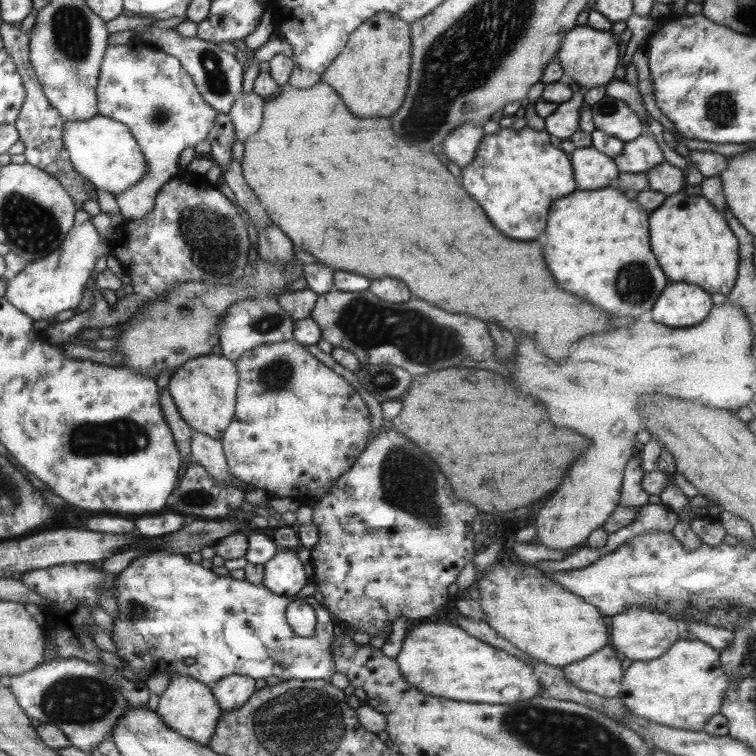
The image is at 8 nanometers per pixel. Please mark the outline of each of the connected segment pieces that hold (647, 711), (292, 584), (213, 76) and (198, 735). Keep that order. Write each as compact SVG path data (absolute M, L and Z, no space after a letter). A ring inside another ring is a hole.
M678 639L660 660L633 661L624 672L623 704L650 722L684 730L703 731L707 720L720 713L732 678L720 664L720 654L700 639Z
M280 548L279 552L263 565L263 585L276 594L292 597L304 588L306 580L308 576L304 574L304 564L298 558L296 549Z
M148 26L148 27L142 27L138 28L137 30L141 29L140 35L144 40L150 41L152 44L156 44L160 50L170 53L172 56L178 57L180 59L180 63L183 64L183 67L187 69L189 73L191 73L192 78L194 78L194 82L196 86L199 88L199 92L203 94L203 98L205 101L207 101L208 104L212 105L212 108L215 108L218 113L226 113L227 115L230 114L230 108L232 108L232 105L234 105L234 101L238 99L238 95L240 95L243 92L243 74L244 74L244 65L240 64L240 62L236 59L236 55L230 54L230 52L226 52L226 50L223 50L220 46L217 44L214 44L213 42L204 40L198 36L194 36L194 38L186 38L186 36L180 36L178 32L176 32L175 28L159 28L154 26Z
M191 676L170 679L168 687L160 695L160 702L155 711L160 715L160 719L168 724L168 727L172 727L174 731L180 732L180 735L203 745L210 744L212 735L215 734L216 727L219 726L219 720L224 713L212 688Z

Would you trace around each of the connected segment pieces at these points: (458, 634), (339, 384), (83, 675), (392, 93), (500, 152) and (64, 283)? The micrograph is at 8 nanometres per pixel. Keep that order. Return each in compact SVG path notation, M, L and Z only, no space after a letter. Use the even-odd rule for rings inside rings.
M431 620L409 627L401 651L394 658L416 689L446 700L492 705L530 702L542 696L534 665L470 636L458 625Z
M292 339L286 342L268 343L250 351L244 352L239 359L235 360L235 364L240 364L240 400L236 400L236 421L233 422L226 431L226 435L222 436L221 444L229 471L235 478L239 478L242 483L252 485L255 489L261 489L268 493L271 497L290 498L302 505L306 505L311 501L312 495L327 494L324 487L330 485L332 480L337 480L340 474L344 474L346 470L356 463L356 460L362 455L362 450L366 448L368 442L368 434L372 428L372 420L370 420L370 410L366 406L366 402L362 400L362 396L354 390L354 386L344 380L342 376L338 376L336 372L316 359L303 344Z
M56 657L24 674L11 676L10 684L12 692L18 698L18 704L29 717L36 718L44 724L57 726L70 739L71 746L84 752L92 752L94 747L111 738L112 727L116 727L120 722L120 717L126 713L125 696L120 692L118 682L88 660Z
M390 12L379 13L364 22L358 30L352 32L343 52L340 52L338 58L321 74L321 82L332 84L332 88L336 88L336 92L340 92L340 96L344 96L344 104L348 104L348 108L352 108L352 112L356 112L356 116L360 116L360 118L392 116L402 106L406 90L408 90L413 46L410 23Z
M527 126L520 130L502 127L496 134L485 134L472 164L461 173L464 188L492 216L492 224L506 236L524 242L542 236L555 200L578 190L569 154L550 144L545 129L537 131Z
M88 220L83 224L75 224L64 239L60 248L56 248L52 255L44 259L28 262L26 268L18 274L8 276L6 294L9 300L32 318L32 320L49 320L62 310L76 309L82 300L82 290L88 278L92 276L92 268L98 256L106 258L112 254L110 244L102 244L100 234L96 232L94 224Z

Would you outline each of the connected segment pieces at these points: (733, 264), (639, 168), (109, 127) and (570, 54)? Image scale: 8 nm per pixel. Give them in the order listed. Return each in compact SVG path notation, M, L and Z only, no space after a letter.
M684 190L667 195L666 200L652 214L652 252L660 256L660 264L664 264L664 272L672 276L672 282L688 282L707 289L711 294L730 294L738 279L739 240L731 227L728 228L725 216L722 216L706 197L688 195Z
M642 135L624 143L622 154L615 156L619 172L646 172L666 161L656 138Z
M98 114L88 118L88 120L65 121L62 136L74 168L82 173L97 189L106 190L114 196L127 194L130 187L140 183L140 179L144 179L144 175L148 174L148 162L144 160L145 155L135 139L135 135L127 125L112 120L112 117Z
M586 24L576 26L567 32L557 57L566 80L575 81L580 88L587 90L606 86L614 78L614 70L618 68L618 62L620 62L620 48L618 48L616 38L610 32L590 28Z

